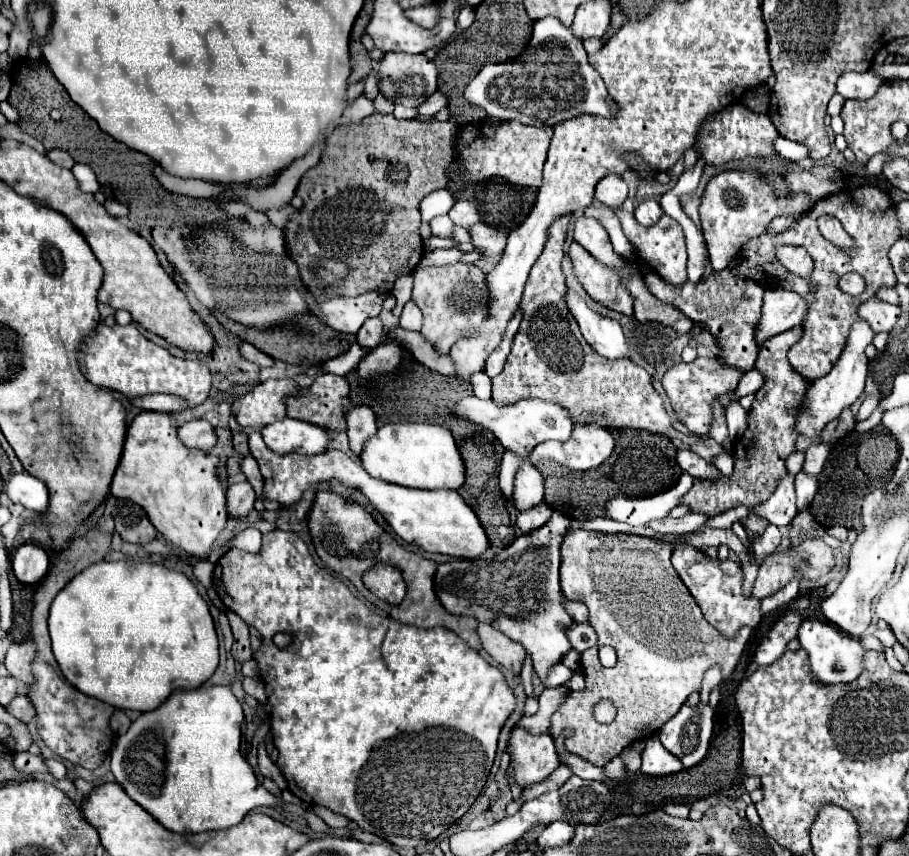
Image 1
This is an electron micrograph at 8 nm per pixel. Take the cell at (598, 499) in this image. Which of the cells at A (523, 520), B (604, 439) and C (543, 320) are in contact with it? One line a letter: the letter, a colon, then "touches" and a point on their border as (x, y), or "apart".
A: touches (548, 505)
B: touches (586, 470)
C: touches (637, 429)

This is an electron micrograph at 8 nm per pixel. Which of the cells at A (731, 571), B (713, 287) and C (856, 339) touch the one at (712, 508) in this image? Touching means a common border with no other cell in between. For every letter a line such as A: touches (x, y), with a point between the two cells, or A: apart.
A: apart
B: touches (756, 356)
C: touches (801, 407)

